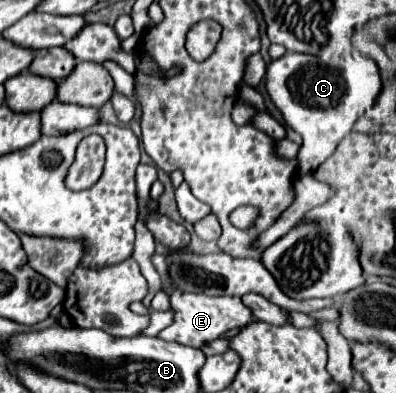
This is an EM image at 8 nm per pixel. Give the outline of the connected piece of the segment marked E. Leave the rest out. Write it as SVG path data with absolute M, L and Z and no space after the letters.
M165 284L163 290L171 296L171 308L175 310L175 322L169 328L159 332L161 340L171 340L171 342L179 342L185 346L193 346L193 348L203 348L205 344L217 340L225 332L241 328L253 320L251 310L237 296L191 294L191 292L173 290L169 284Z

